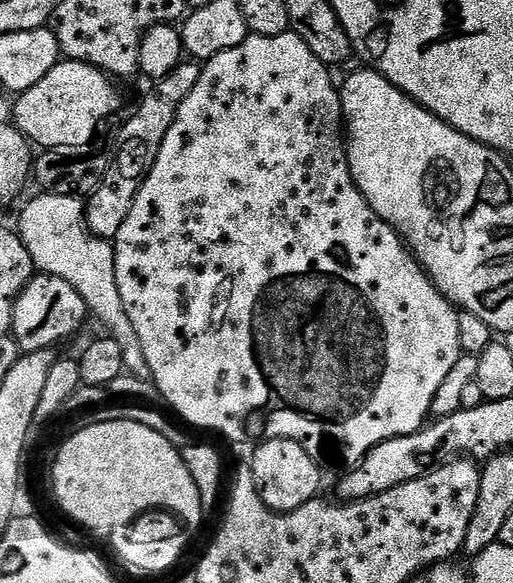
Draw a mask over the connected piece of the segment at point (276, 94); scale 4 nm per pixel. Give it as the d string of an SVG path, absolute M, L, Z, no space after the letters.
M292 31L274 37L248 36L239 47L231 47L231 51L223 51L215 55L211 60L204 62L199 83L183 99L179 111L175 115L175 123L171 123L171 131L163 139L159 147L159 155L151 167L151 171L145 177L145 181L139 187L135 195L135 203L131 203L131 211L127 219L123 219L123 227L119 227L119 235L112 242L115 251L115 279L119 283L119 295L123 299L123 307L127 310L127 316L131 318L131 323L135 326L136 333L139 334L139 344L143 346L143 359L147 359L149 377L157 384L159 392L165 396L165 401L186 421L189 425L198 425L201 429L214 429L217 433L222 433L229 441L253 441L260 443L271 439L291 439L299 443L315 459L315 463L321 466L322 470L341 469L348 471L355 469L357 464L365 458L379 443L387 439L395 439L399 435L411 435L417 433L426 424L427 418L432 414L432 400L435 393L443 384L443 379L451 372L451 367L460 357L462 357L461 344L459 343L459 319L458 310L445 296L433 285L425 270L422 269L417 258L409 252L409 246L401 240L397 232L389 226L367 203L365 196L361 194L361 188L353 181L353 176L349 170L349 155L347 152L347 141L343 136L343 118L341 116L341 95L338 86L333 85L333 77L330 66L324 65L295 35Z

